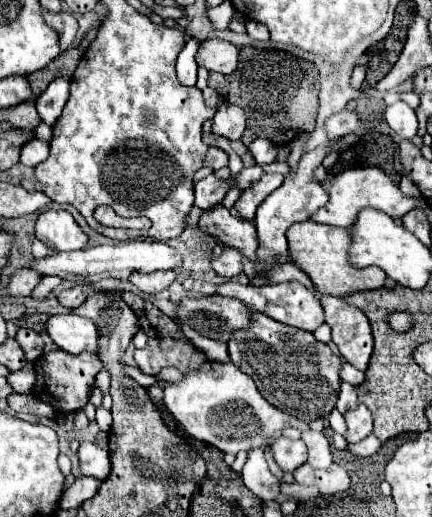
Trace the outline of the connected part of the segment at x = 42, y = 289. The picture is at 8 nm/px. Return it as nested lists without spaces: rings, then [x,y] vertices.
[[[57,276],[42,277],[41,282],[32,292],[35,299],[43,300],[54,288],[61,284],[63,279]]]

